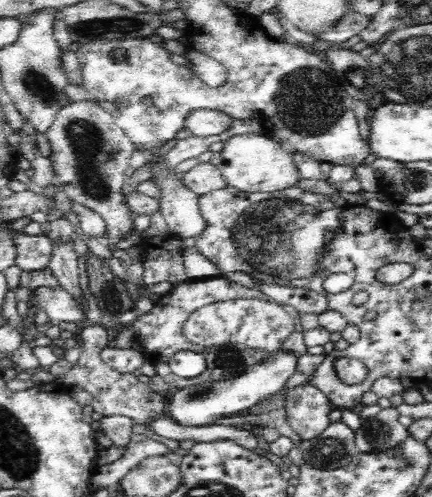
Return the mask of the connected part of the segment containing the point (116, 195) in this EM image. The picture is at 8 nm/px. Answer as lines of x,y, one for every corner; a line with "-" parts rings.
94,100
70,101
64,105
64,108
58,110
57,116
45,136
51,147
49,159
52,163
53,174
60,181
61,188
72,202
95,210
105,220
107,237
103,239
103,242
108,245
110,250
118,250
116,244
134,226
135,214
128,206
127,198
122,193
122,186
127,179
124,172
130,166
130,158
137,146
132,144
125,132
115,124
114,118

